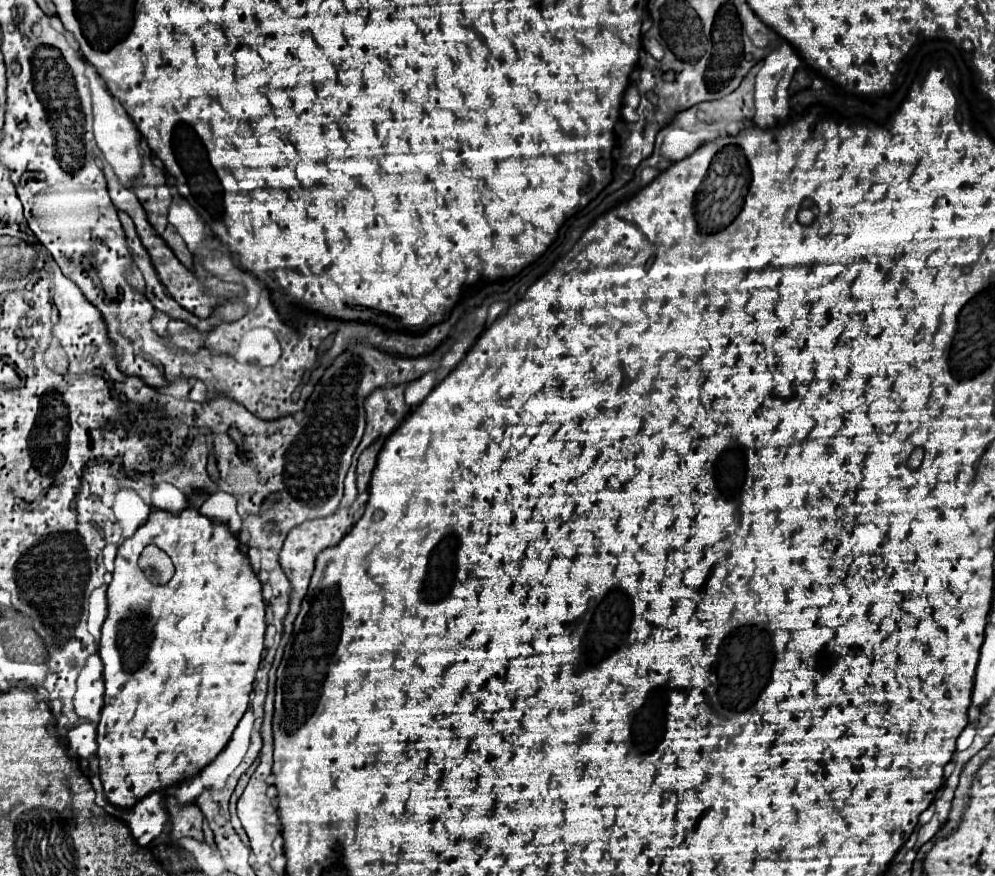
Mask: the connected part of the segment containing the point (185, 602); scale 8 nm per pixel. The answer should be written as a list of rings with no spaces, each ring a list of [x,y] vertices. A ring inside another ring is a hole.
[[[195,492],[189,498],[189,506],[181,510],[179,514],[171,514],[161,508],[153,508],[147,522],[137,528],[137,532],[131,538],[125,538],[125,542],[117,550],[115,558],[115,570],[113,570],[113,580],[107,586],[107,600],[109,600],[109,610],[107,610],[107,620],[103,622],[103,636],[99,642],[99,654],[103,660],[103,680],[105,680],[105,704],[101,712],[101,720],[97,726],[97,742],[99,742],[99,776],[103,782],[103,790],[107,800],[117,806],[117,808],[131,808],[137,800],[147,796],[149,792],[165,790],[183,778],[195,776],[199,770],[203,770],[229,742],[235,726],[239,724],[241,716],[245,714],[249,706],[249,692],[253,688],[255,672],[261,664],[263,648],[265,648],[265,600],[263,600],[263,584],[259,576],[255,574],[251,560],[247,554],[241,552],[241,542],[239,538],[229,530],[229,524],[225,522],[211,522],[207,516],[199,512],[199,506],[209,498],[205,492]],[[147,544],[157,544],[163,548],[169,558],[175,564],[175,574],[167,584],[155,584],[153,582],[153,568],[141,568],[139,566],[139,554]]]

